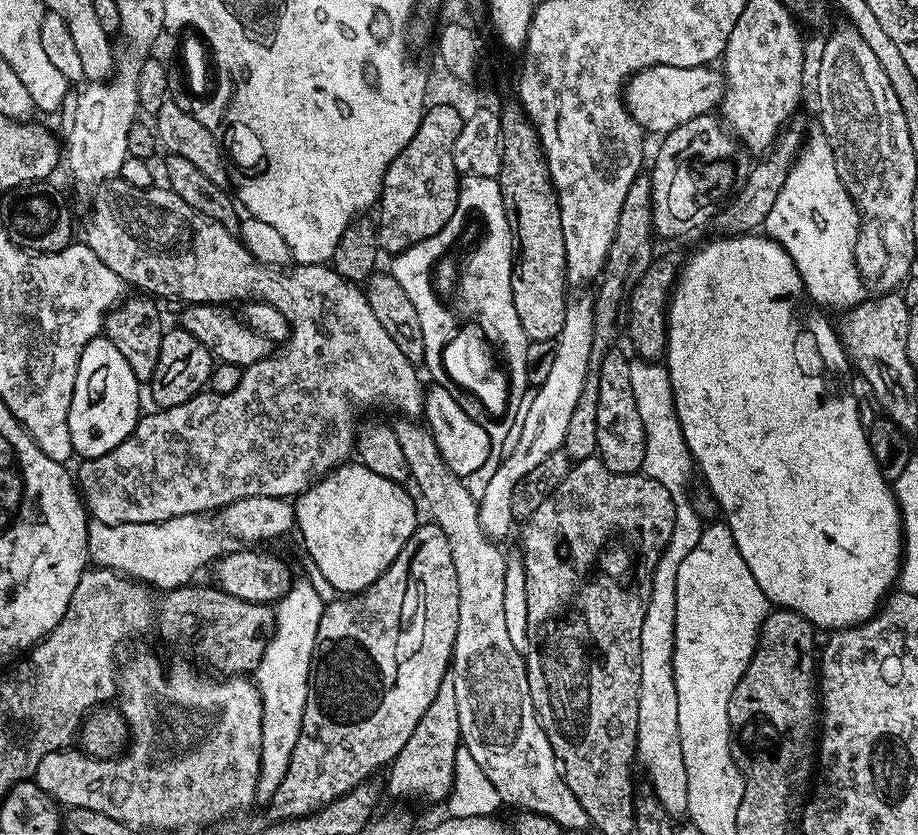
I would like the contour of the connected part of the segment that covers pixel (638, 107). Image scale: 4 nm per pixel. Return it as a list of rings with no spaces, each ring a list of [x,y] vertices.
[[[655,64],[635,72],[624,86],[622,99],[624,107],[643,128],[645,133],[673,132],[682,122],[690,122],[695,116],[707,116],[719,105],[724,96],[724,78],[715,67],[683,68]]]

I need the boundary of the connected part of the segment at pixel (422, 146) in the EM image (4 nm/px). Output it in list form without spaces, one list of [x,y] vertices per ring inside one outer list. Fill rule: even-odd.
[[[434,106],[425,111],[422,122],[410,138],[410,142],[401,152],[392,159],[390,166],[384,175],[384,185],[380,187],[380,218],[378,217],[379,247],[388,254],[399,254],[405,252],[407,248],[413,248],[418,242],[438,234],[450,222],[450,218],[456,209],[458,194],[460,193],[460,180],[454,166],[452,157],[452,147],[454,141],[458,139],[458,134],[464,125],[458,110],[452,106]]]

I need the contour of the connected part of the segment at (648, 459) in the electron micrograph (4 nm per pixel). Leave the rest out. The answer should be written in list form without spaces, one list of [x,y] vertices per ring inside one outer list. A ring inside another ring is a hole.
[[[633,359],[630,363],[630,383],[634,390],[634,402],[642,418],[642,430],[646,442],[643,475],[656,480],[670,490],[676,507],[671,542],[660,555],[658,566],[652,572],[652,593],[642,622],[640,639],[640,693],[638,694],[638,730],[636,731],[636,755],[638,764],[644,767],[652,783],[650,792],[656,796],[669,816],[683,817],[688,810],[686,790],[686,762],[682,762],[682,742],[678,734],[678,690],[674,686],[674,622],[676,621],[676,579],[678,566],[694,546],[698,546],[702,523],[701,513],[695,503],[684,493],[688,471],[693,471],[694,461],[682,434],[682,426],[676,417],[674,390],[670,386],[667,367],[663,363]]]

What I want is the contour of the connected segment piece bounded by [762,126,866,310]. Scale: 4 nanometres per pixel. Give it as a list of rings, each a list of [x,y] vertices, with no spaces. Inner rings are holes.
[[[823,128],[807,129],[799,156],[762,228],[769,240],[776,240],[790,254],[813,305],[847,310],[865,299],[866,285],[856,268],[860,211],[838,178],[834,150]]]

